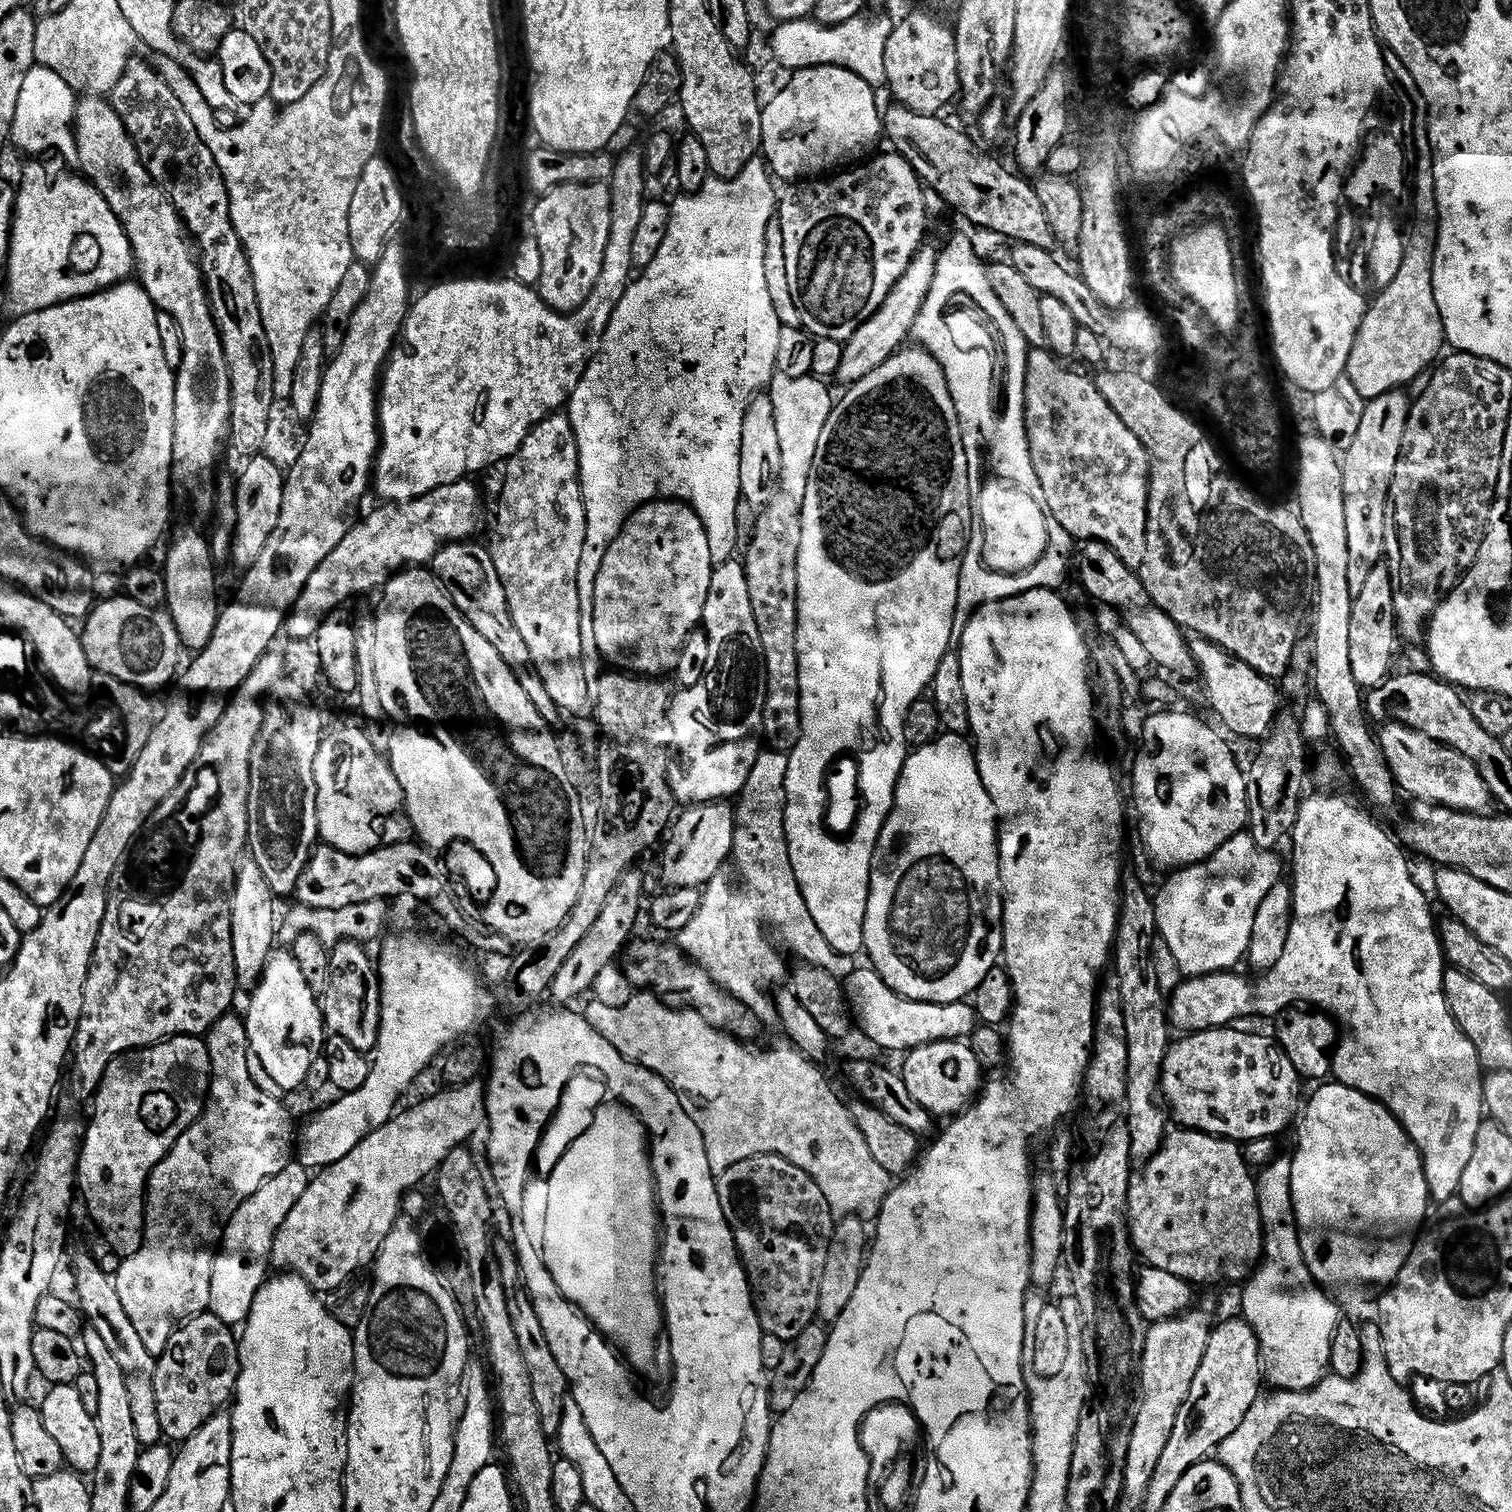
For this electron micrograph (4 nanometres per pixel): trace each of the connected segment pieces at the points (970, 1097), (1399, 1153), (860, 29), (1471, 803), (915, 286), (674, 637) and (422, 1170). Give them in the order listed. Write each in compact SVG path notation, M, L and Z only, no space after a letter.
M943 1040L926 1046L918 1046L903 1057L902 1075L906 1090L918 1106L931 1112L933 1117L951 1118L959 1116L977 1099L982 1069L971 1043L958 1040Z
M1324 1082L1317 1088L1320 1089L1309 1098L1308 1105L1305 1108L1303 1105L1302 1115L1298 1120L1300 1133L1296 1136L1296 1156L1291 1157L1292 1201L1296 1211L1296 1225L1300 1227L1300 1241L1308 1268L1317 1284L1327 1286L1329 1289L1344 1288L1347 1284L1391 1285L1402 1270L1404 1263L1408 1261L1408 1255L1412 1253L1414 1237L1421 1231L1420 1223L1423 1222L1424 1215L1428 1212L1428 1204L1430 1205L1428 1183L1424 1173L1424 1159L1420 1157L1420 1152L1412 1143L1407 1130L1400 1125L1400 1121L1393 1116L1390 1109L1385 1108L1380 1101L1373 1100L1371 1096L1362 1094L1358 1090L1339 1082Z
M859 16L837 28L824 28L813 19L783 21L771 33L770 41L777 65L786 72L817 68L819 65L838 65L858 74L874 89L887 85L885 78L886 42L895 28L895 21L888 18L870 20Z
M1388 722L1378 732L1378 743L1401 793L1409 792L1413 801L1442 804L1457 812L1483 813L1490 804L1490 793L1480 778L1480 768L1463 756L1457 748L1439 744L1424 732L1415 732L1405 724Z
M935 247L921 248L920 253L910 262L906 274L902 274L902 278L898 278L896 285L890 290L886 302L882 302L879 310L846 341L842 366L838 366L835 374L837 381L841 380L844 386L858 383L909 343L912 327L922 310L922 302L926 302L926 294L930 294L930 285L934 282L937 255Z
M654 500L651 504L644 504L638 511L633 512L631 518L624 523L624 528L614 538L610 550L606 550L606 558L602 558L602 570L598 570L598 578L594 582L594 642L598 642L598 650L609 665L623 670L628 674L639 674L644 678L660 678L663 672L675 673L678 658L695 628L701 627L706 606L706 594L710 594L712 581L712 555L710 554L710 538L704 529L704 523L698 518L693 508L674 500Z
M479 1079L471 1080L466 1086L447 1088L442 1094L421 1099L413 1108L397 1111L391 1120L387 1120L380 1128L376 1128L365 1138L342 1162L334 1162L323 1169L317 1178L309 1179L306 1194L294 1202L290 1214L286 1214L286 1222L278 1230L274 1238L274 1246L270 1257L273 1269L287 1270L300 1277L323 1294L334 1290L342 1282L351 1280L361 1270L373 1263L382 1242L386 1242L386 1234L402 1216L402 1198L413 1191L420 1183L431 1177L439 1169L440 1163L448 1155L461 1146L467 1145L468 1139L475 1134L486 1120L484 1111L484 1094L486 1088Z

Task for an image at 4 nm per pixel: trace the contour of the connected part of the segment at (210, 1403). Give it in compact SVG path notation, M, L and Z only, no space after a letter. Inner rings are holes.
M211 1311L185 1320L156 1362L154 1398L158 1400L158 1422L164 1436L169 1441L183 1442L202 1430L204 1423L233 1399L239 1376L237 1333Z

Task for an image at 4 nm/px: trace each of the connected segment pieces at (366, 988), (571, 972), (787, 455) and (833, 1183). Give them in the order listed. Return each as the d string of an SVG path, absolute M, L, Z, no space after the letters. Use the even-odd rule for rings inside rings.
M342 940L331 947L330 980L321 999L325 1029L331 1035L344 1038L354 1050L364 1055L375 1051L380 1033L379 973L367 952L363 945L352 940Z
M630 870L614 886L614 894L606 898L606 906L602 906L602 914L598 914L598 922L590 926L590 934L578 942L574 954L566 958L562 970L554 978L550 986L553 1001L568 1002L575 996L586 993L593 987L595 979L601 973L602 968L611 965L623 953L626 945L633 939L632 931L636 928L636 919L640 916L640 899L645 899L646 893L643 890L643 873L640 870Z
M777 372L772 377L770 395L774 406L774 426L778 426L778 447L782 449L779 487L788 492L803 494L808 485L812 459L818 450L818 438L822 438L822 426L830 418L834 405L832 392L823 379L813 375L802 378L786 378Z
M647 990L637 991L632 1000L620 1009L610 1009L609 1006L597 1002L590 1004L586 1009L586 1015L588 1021L594 1026L594 1030L598 1030L602 1034L602 1038L609 1040L614 1046L614 1050L621 1052L626 1059L633 1060L635 1064L641 1064L646 1070L661 1076L678 1094L686 1114L690 1114L690 1118L694 1118L698 1130L702 1130L702 1138L706 1142L706 1154L710 1158L710 1170L713 1176L719 1178L722 1174L726 1174L726 1170L730 1170L730 1166L734 1166L746 1158L781 1156L794 1162L794 1166L806 1170L806 1174L810 1174L810 1178L814 1178L814 1182L818 1182L822 1194L826 1194L826 1202L832 1208L833 1213L839 1214L841 1217L854 1216L865 1222L875 1221L876 1217L880 1215L884 1200L894 1187L894 1178L886 1170L882 1170L882 1166L878 1166L878 1162L874 1162L874 1158L870 1154L870 1146L866 1146L866 1138L862 1138L862 1130L858 1130L849 1105L847 1103L844 1105L840 1101L840 1096L832 1089L831 1082L820 1073L821 1065L819 1063L809 1060L791 1046L772 1048L769 1052L763 1052L760 1048L752 1048L756 1046L749 1046L747 1043L737 1040L736 1037L729 1036L727 1032L721 1032L720 1029L710 1026L710 1022L706 1022L706 1018L702 1018L702 1014L693 1012L690 1008L669 1006L659 996Z

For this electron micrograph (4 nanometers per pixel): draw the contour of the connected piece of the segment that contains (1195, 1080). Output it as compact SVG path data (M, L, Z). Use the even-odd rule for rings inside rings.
M1229 1026L1227 1028L1211 1028L1205 1032L1194 1032L1185 1035L1180 1038L1180 1041L1173 1043L1168 1049L1166 1058L1164 1059L1164 1065L1161 1066L1160 1070L1160 1083L1159 1091L1162 1093L1162 1100L1172 1107L1170 1110L1171 1119L1179 1127L1182 1128L1193 1128L1195 1132L1205 1132L1211 1136L1223 1136L1225 1140L1234 1140L1237 1142L1245 1142L1244 1140L1268 1140L1271 1136L1276 1136L1279 1132L1284 1132L1288 1127L1293 1127L1294 1121L1298 1116L1298 1104L1296 1108L1296 1083L1298 1083L1298 1077L1294 1066L1290 1062L1290 1058L1286 1058L1286 1054L1282 1051L1277 1051L1276 1064L1272 1061L1272 1048L1274 1052L1274 1044L1271 1039L1268 1040L1264 1036L1255 1036L1252 1032L1243 1032L1243 1027L1240 1026Z

